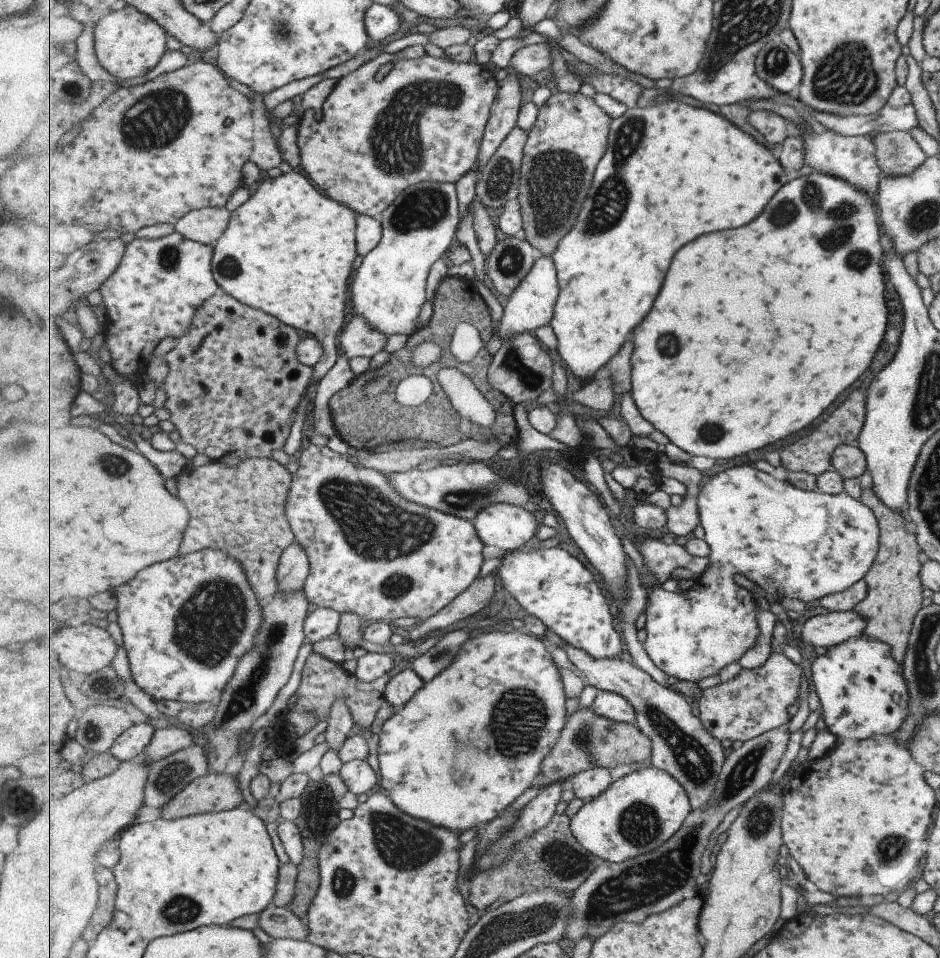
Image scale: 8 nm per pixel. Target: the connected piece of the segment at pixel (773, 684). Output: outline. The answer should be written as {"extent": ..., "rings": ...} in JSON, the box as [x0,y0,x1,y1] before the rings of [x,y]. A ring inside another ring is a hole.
{"extent":[699,652,803,741],"rings":[[[773,652],[762,666],[753,670],[741,670],[733,679],[701,690],[699,718],[719,741],[751,741],[790,722],[792,717],[789,706],[799,700],[803,676],[802,668],[791,662],[785,654]]]}

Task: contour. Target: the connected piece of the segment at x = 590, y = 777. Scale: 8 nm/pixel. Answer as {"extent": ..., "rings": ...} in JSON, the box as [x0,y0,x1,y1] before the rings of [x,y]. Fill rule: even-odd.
{"extent":[573,767,613,803],"rings":[[[594,767],[587,771],[582,771],[576,775],[573,780],[573,792],[576,798],[581,801],[591,803],[598,798],[613,783],[611,778],[611,769],[606,767]]]}

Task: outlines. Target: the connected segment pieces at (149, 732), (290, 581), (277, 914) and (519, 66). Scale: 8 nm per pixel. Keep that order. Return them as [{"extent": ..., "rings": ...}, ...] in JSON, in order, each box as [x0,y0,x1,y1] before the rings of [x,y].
[{"extent":[109,724,155,764],"rings":[[[137,724],[125,732],[109,750],[122,764],[133,761],[152,742],[155,729],[151,724]]]},{"extent":[278,541,311,591],"rings":[[[296,541],[282,555],[278,567],[279,591],[301,591],[309,579],[311,562],[306,549]]]},{"extent":[258,906,309,940],"rings":[[[271,906],[260,914],[258,925],[273,939],[306,940],[309,935],[306,921],[295,916],[288,907]]]},{"extent":[509,43,551,76],"rings":[[[547,43],[527,46],[519,49],[512,56],[509,64],[518,73],[525,76],[539,75],[543,70],[550,70],[551,52]]]}]

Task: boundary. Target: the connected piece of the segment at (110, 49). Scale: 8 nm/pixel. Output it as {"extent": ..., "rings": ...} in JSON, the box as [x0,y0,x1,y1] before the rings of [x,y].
{"extent":[95,5,167,79],"rings":[[[127,5],[116,9],[97,21],[95,28],[96,51],[101,66],[119,79],[147,76],[159,66],[167,52],[166,29],[147,13]]]}

